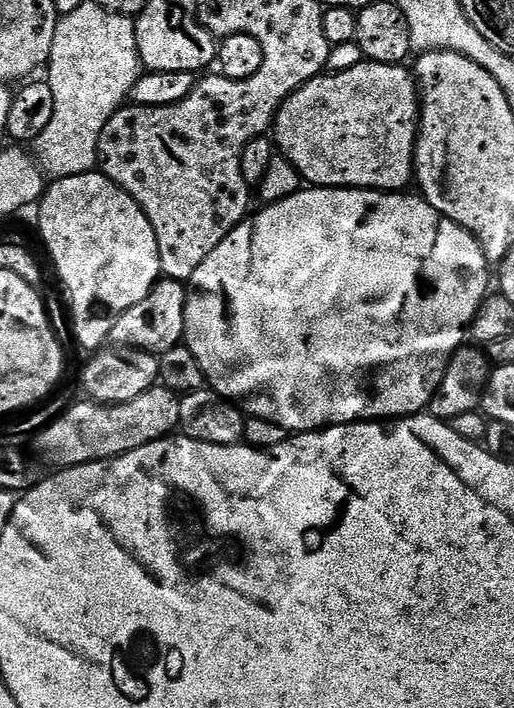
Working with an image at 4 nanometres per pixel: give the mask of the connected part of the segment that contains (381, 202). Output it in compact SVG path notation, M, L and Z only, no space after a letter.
M308 186L301 191L295 192L290 198L279 200L276 204L261 207L262 210L256 217L253 215L251 218L245 218L245 220L208 255L206 262L202 262L202 266L198 266L198 270L194 270L190 287L188 288L184 340L188 345L188 349L194 354L194 358L198 358L198 366L202 366L202 374L204 375L207 387L211 389L211 391L217 392L219 396L225 397L233 402L239 402L242 405L243 411L247 413L248 416L266 418L270 422L282 426L289 434L295 434L297 432L315 432L321 428L331 428L333 424L388 422L393 418L403 418L405 416L414 416L423 413L431 402L432 395L436 393L436 387L442 382L442 374L446 370L450 358L465 343L464 334L466 338L466 333L469 331L470 325L475 318L476 311L479 309L480 304L483 303L485 297L489 295L488 271L490 271L490 265L486 257L484 257L482 246L472 237L471 232L467 232L465 228L458 226L458 222L446 218L438 210L434 210L434 206L430 206L430 202L424 199L423 195L404 195L408 194L405 194L403 191L378 192L374 188L317 188L315 186Z

